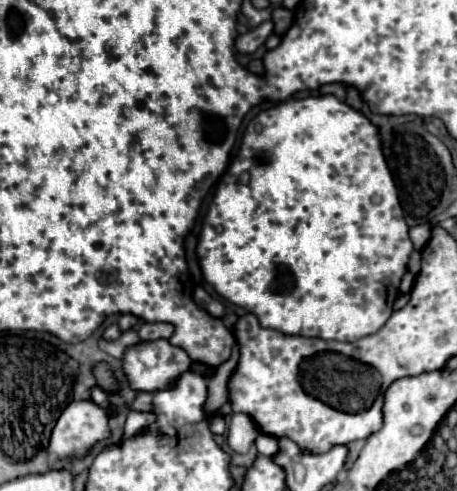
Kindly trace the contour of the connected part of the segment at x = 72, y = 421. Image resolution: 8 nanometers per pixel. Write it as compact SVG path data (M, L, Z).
M71 400L65 410L61 412L51 438L49 438L49 448L47 452L57 456L59 460L63 458L85 458L97 442L103 442L111 436L111 428L109 428L109 416L105 410L101 410L101 406L97 406L91 400Z

